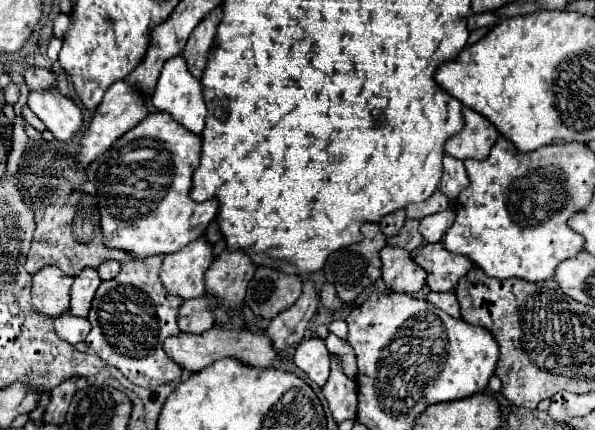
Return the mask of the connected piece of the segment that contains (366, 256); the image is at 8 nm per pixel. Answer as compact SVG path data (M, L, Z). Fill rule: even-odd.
M364 223L362 225L362 235L364 239L356 245L338 249L336 253L332 253L324 265L324 275L328 279L328 283L332 283L338 291L338 295L344 301L354 301L364 289L368 289L370 285L376 283L376 279L380 277L380 251L386 245L386 235L380 231L380 227L376 223Z

